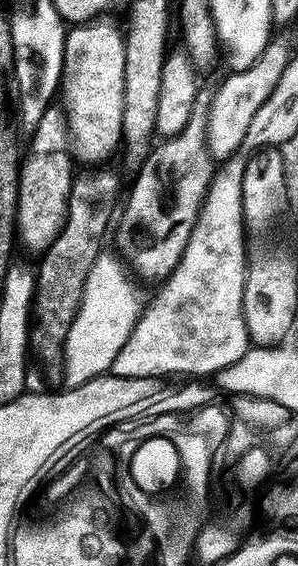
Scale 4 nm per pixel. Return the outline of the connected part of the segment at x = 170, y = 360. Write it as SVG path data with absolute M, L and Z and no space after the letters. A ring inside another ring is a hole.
M220 165L215 168L212 184L208 186L208 198L200 210L200 216L194 225L184 255L180 258L180 264L161 286L165 287L161 289L156 300L153 303L151 300L150 306L141 314L132 336L118 353L111 374L131 379L155 379L162 373L179 370L213 372L214 369L234 365L250 350L248 327L243 313L246 272L246 220L242 203L243 166L228 166L232 165Z

